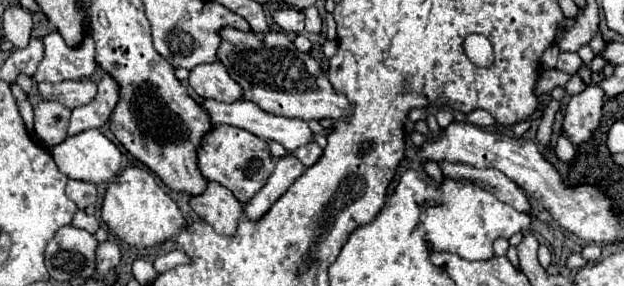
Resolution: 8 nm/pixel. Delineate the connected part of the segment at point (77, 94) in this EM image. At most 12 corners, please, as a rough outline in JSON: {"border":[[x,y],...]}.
{"border":[[89,79],[39,83],[47,101],[69,109],[89,103],[97,85]]}

